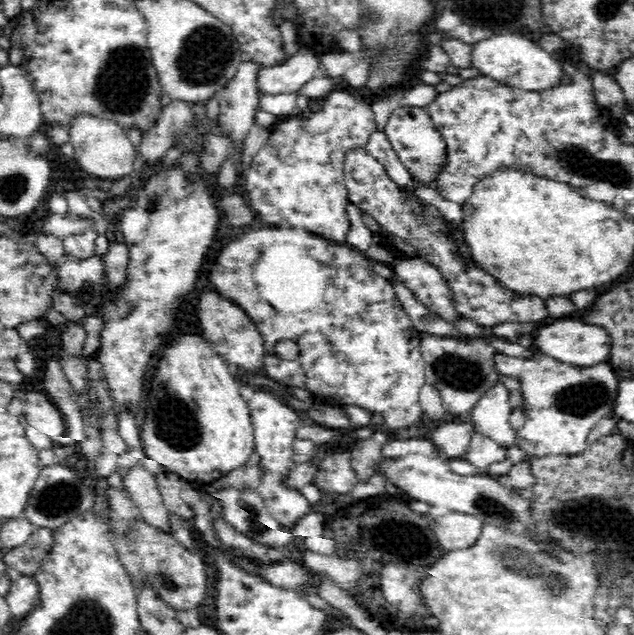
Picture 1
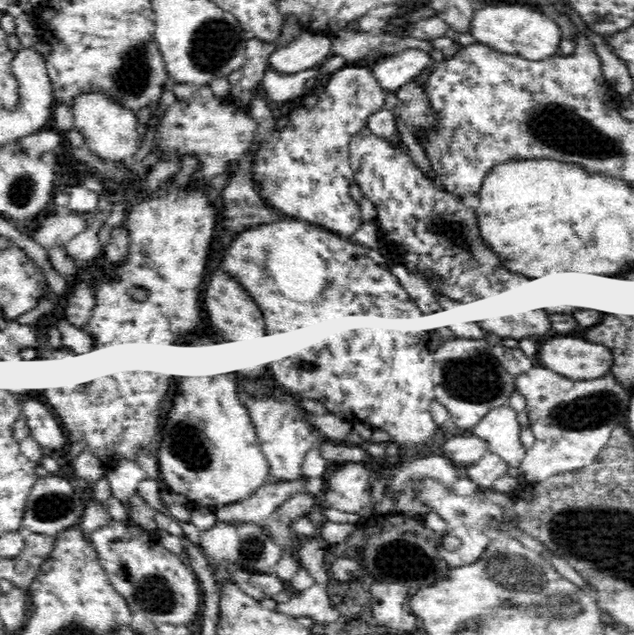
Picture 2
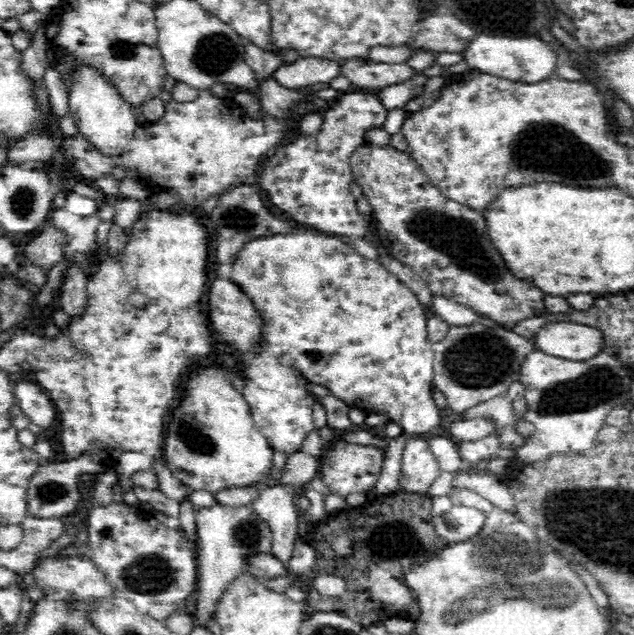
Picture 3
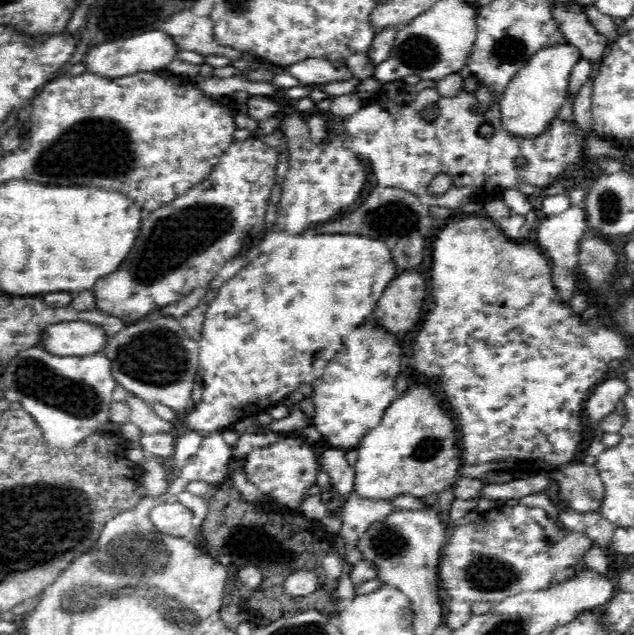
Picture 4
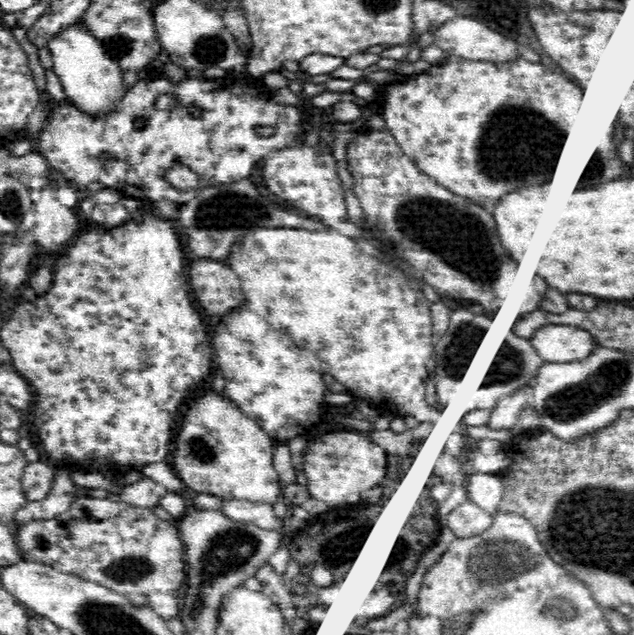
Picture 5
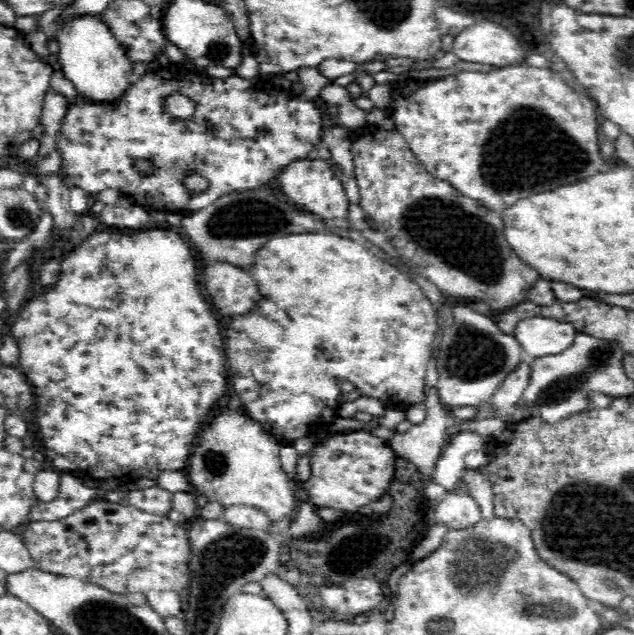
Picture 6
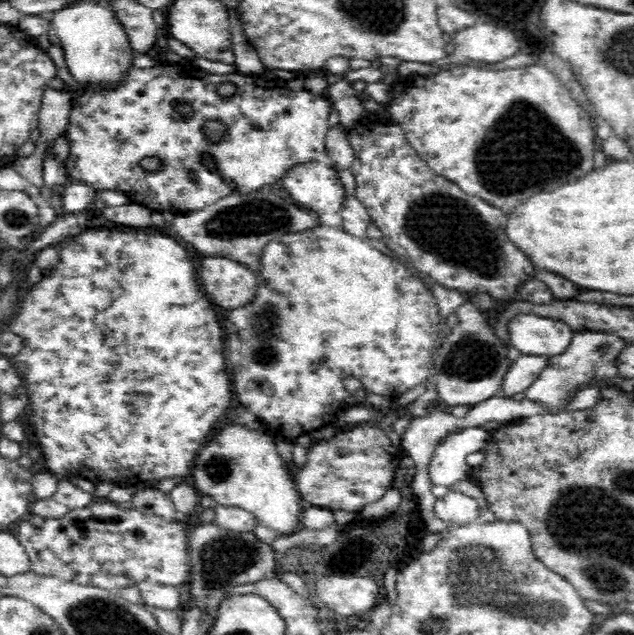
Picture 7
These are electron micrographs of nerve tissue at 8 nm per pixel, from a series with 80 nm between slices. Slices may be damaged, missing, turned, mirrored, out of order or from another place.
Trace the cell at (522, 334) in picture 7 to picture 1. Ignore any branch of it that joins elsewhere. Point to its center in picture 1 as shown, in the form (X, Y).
(573, 343)

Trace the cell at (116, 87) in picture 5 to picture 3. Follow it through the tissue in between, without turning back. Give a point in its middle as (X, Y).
(106, 121)

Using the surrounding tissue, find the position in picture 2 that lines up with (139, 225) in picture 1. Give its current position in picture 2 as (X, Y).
(145, 218)

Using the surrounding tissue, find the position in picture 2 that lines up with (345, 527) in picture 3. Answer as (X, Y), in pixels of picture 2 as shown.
(346, 549)

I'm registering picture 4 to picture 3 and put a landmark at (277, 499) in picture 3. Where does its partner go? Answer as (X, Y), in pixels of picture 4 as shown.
(356, 499)

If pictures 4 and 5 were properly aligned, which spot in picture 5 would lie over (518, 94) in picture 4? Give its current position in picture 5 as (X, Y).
(107, 90)

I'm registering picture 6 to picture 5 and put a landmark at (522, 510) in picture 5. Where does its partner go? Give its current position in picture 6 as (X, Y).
(513, 505)

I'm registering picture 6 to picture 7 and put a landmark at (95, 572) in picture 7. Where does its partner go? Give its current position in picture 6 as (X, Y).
(95, 572)

